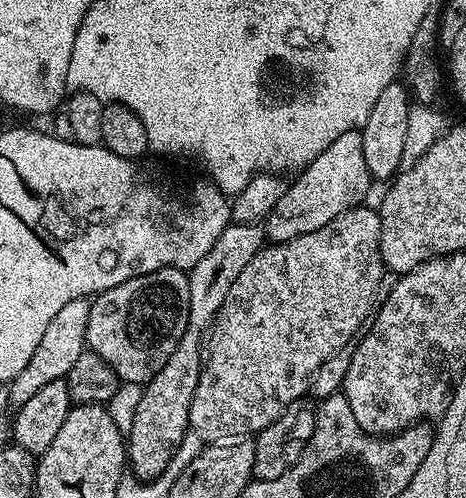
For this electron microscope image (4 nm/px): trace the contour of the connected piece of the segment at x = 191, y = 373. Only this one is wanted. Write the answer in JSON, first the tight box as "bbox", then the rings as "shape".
{"bbox":[128,222,266,480],"shape":[[[234,222],[226,226],[224,232],[220,232],[220,240],[212,244],[212,249],[204,255],[204,260],[200,260],[200,264],[196,264],[188,272],[190,275],[188,328],[180,338],[176,352],[168,358],[168,364],[156,374],[152,381],[145,383],[140,404],[136,406],[136,420],[132,422],[132,428],[128,432],[128,466],[133,477],[143,480],[161,478],[170,470],[170,462],[190,430],[192,396],[198,387],[204,365],[204,335],[213,327],[214,319],[218,317],[224,300],[228,300],[228,291],[232,288],[232,284],[236,284],[236,276],[244,272],[248,260],[256,256],[256,252],[262,249],[266,241],[266,232],[261,225],[252,222]]]}

